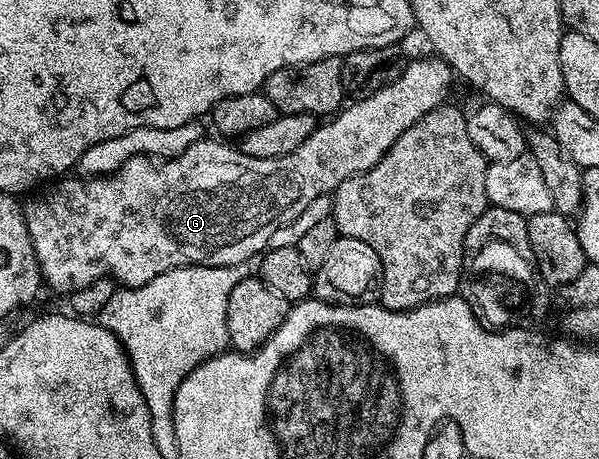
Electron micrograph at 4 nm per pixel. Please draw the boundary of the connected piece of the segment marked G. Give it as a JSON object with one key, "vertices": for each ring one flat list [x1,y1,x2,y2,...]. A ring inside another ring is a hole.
{"vertices":[[440,58,432,59,410,59,399,79,391,82,386,88,375,94,358,99,353,102,350,108,348,106,342,107,332,118,318,123,317,129,311,134,311,138,307,138,307,142,303,142,303,146,299,146,299,150,295,150,283,158,251,158,247,154,243,154,240,147,233,145,232,148,229,145,232,143,222,142,220,139,217,139,217,141,203,138,199,142,195,142,195,146,187,146,187,150,183,150,181,156,165,158,160,163,154,162,148,155,142,154,131,157,128,162,112,174,80,178,81,180,58,179,52,186,41,190,46,190,46,192,38,191,36,193,38,196,30,204,26,203,23,208,25,225,31,238,31,246,35,250,37,265,41,267,42,281,48,287,50,284,57,292,77,292,80,288,91,287,100,276,110,276,111,279,118,280,116,282,118,285,134,288,135,286,143,286,143,282,151,282,151,278,159,278,159,274,167,274,167,270,175,270,176,268,190,270,197,270,196,268,233,268,236,264,251,259,253,255,256,257,258,254,264,253,269,248,271,234,275,234,275,230,279,230,279,226,299,218,299,214,303,214,303,210,307,210,307,206,311,206,311,202,315,202,315,198,328,196,336,192,338,186,347,178,371,170,371,166,375,166,375,162,379,162,379,158,383,158,383,154,387,154,387,150,391,150,391,146,395,146,395,142,399,138,399,134,403,134,403,130,415,126,415,122,419,122,419,118,423,118,423,114,440,108,442,104,446,103,448,96,445,95,448,94,453,80,455,81,455,73,447,61]]}

